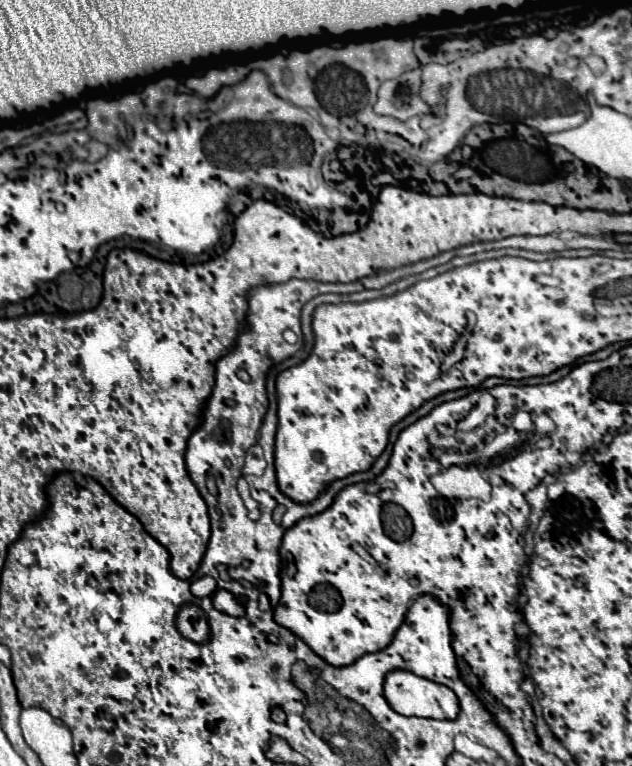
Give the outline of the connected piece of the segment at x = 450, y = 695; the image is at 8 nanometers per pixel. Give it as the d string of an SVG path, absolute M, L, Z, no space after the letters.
M391 671L385 679L385 699L393 707L393 711L401 715L415 715L415 717L431 717L431 719L457 719L459 715L459 703L457 695L439 683L433 683L429 679L417 677L411 671Z

